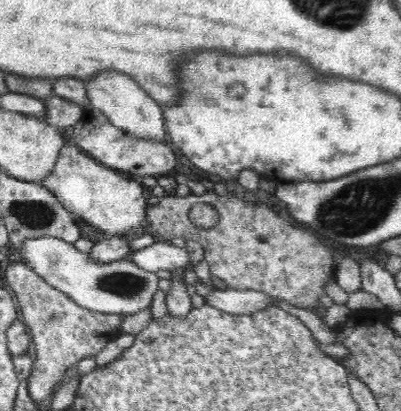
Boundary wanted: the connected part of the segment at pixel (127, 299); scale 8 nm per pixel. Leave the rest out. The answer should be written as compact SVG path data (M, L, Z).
M50 235L24 241L18 253L22 255L22 262L48 286L61 291L80 307L97 313L136 313L150 307L152 296L159 291L160 279L156 272L145 271L126 258L95 263L90 254L80 252L74 245Z

